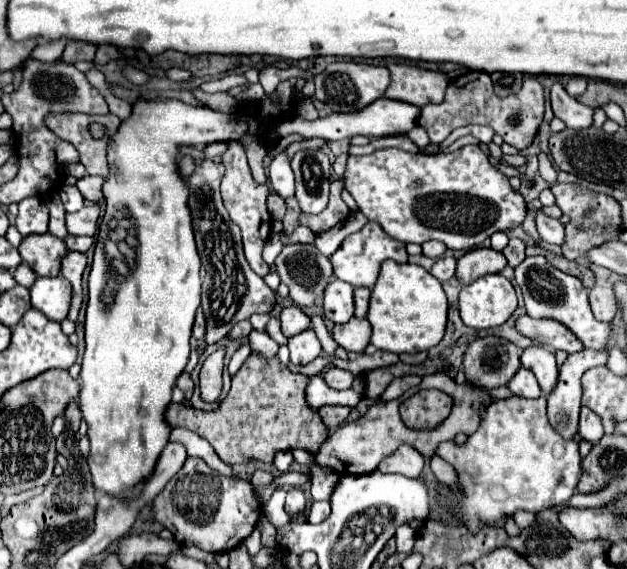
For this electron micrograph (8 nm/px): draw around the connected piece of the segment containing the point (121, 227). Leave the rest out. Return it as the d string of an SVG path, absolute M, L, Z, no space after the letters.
M155 99L155 101L137 101L133 105L133 115L121 123L117 133L111 137L109 147L107 147L107 159L111 161L111 177L107 177L107 183L103 187L105 199L107 199L107 209L105 217L99 227L97 235L97 245L95 245L95 257L93 257L93 267L89 275L89 305L87 305L87 319L85 319L85 353L83 353L83 363L81 363L81 393L79 393L79 407L83 413L83 419L89 425L89 443L91 451L87 455L87 463L91 469L91 481L93 487L99 491L105 491L107 495L121 499L121 501L131 501L139 497L143 491L143 485L149 481L149 477L155 471L159 453L169 441L169 431L171 427L165 421L165 409L171 403L171 391L175 387L177 377L183 373L187 361L189 361L189 337L191 337L191 327L195 319L195 311L201 305L201 259L195 249L195 239L193 239L193 229L191 229L191 213L187 213L187 185L183 185L183 179L177 171L177 147L179 145L195 145L195 143L215 143L215 141L231 141L231 139L243 139L247 135L251 137L261 137L263 133L263 119L257 115L239 115L239 113L217 113L209 107L191 107L181 101L173 99Z

